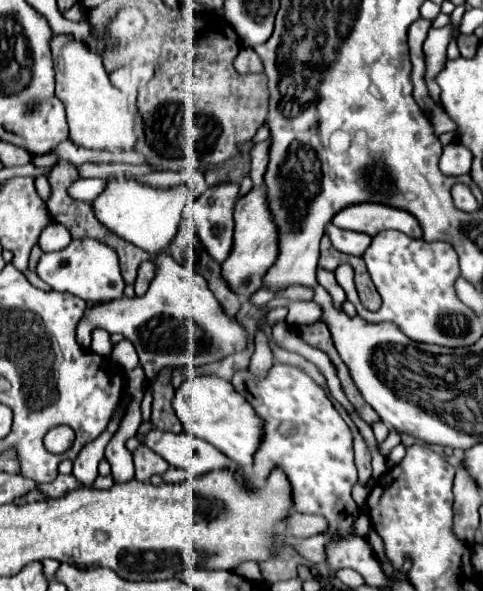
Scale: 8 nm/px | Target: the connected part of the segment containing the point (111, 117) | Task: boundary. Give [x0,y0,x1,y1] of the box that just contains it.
[50,33,136,149]

